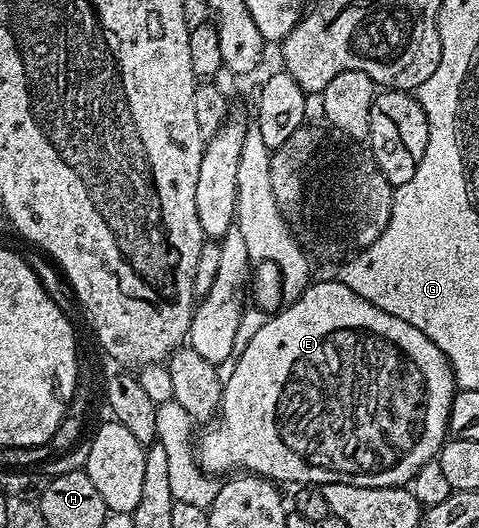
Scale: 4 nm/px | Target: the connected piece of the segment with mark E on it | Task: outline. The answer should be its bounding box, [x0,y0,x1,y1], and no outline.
[197,277,457,487]

